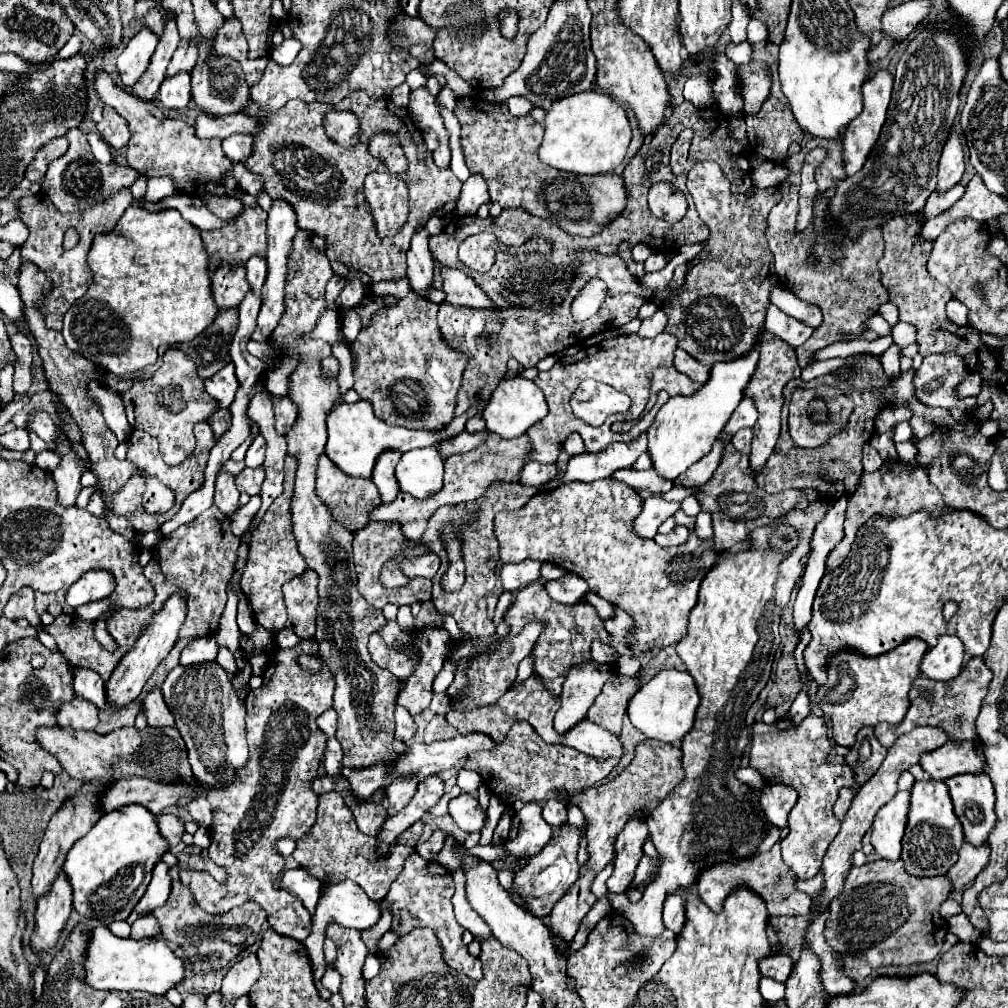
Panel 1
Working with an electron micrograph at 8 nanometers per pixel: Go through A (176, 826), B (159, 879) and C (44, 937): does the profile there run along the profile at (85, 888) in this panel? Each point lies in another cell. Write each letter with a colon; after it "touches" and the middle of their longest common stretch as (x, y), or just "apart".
A: touches (161, 833)
B: touches (145, 890)
C: touches (71, 886)

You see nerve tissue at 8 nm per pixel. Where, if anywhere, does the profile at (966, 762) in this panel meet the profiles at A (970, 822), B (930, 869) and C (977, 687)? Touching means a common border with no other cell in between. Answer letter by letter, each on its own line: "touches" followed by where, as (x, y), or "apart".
A: touches (963, 773)
B: touches (936, 779)
C: touches (963, 739)

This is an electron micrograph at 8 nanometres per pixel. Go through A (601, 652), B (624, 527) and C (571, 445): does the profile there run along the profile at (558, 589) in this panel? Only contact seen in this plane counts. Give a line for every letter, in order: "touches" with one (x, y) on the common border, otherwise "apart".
A: apart
B: touches (582, 578)
C: apart

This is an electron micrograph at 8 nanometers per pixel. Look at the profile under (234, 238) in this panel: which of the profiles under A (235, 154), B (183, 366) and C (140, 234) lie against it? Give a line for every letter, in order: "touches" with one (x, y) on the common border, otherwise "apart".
A: apart
B: apart
C: touches (206, 250)

